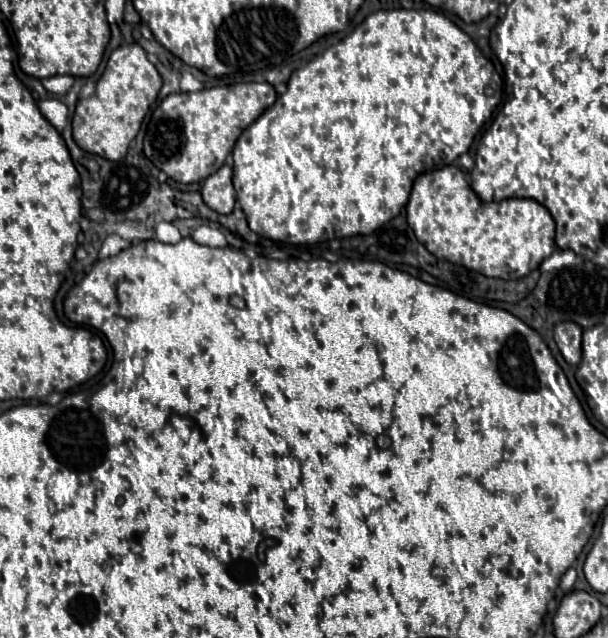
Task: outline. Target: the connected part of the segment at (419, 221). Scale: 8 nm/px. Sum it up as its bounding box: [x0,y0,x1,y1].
[408,165,556,279]

